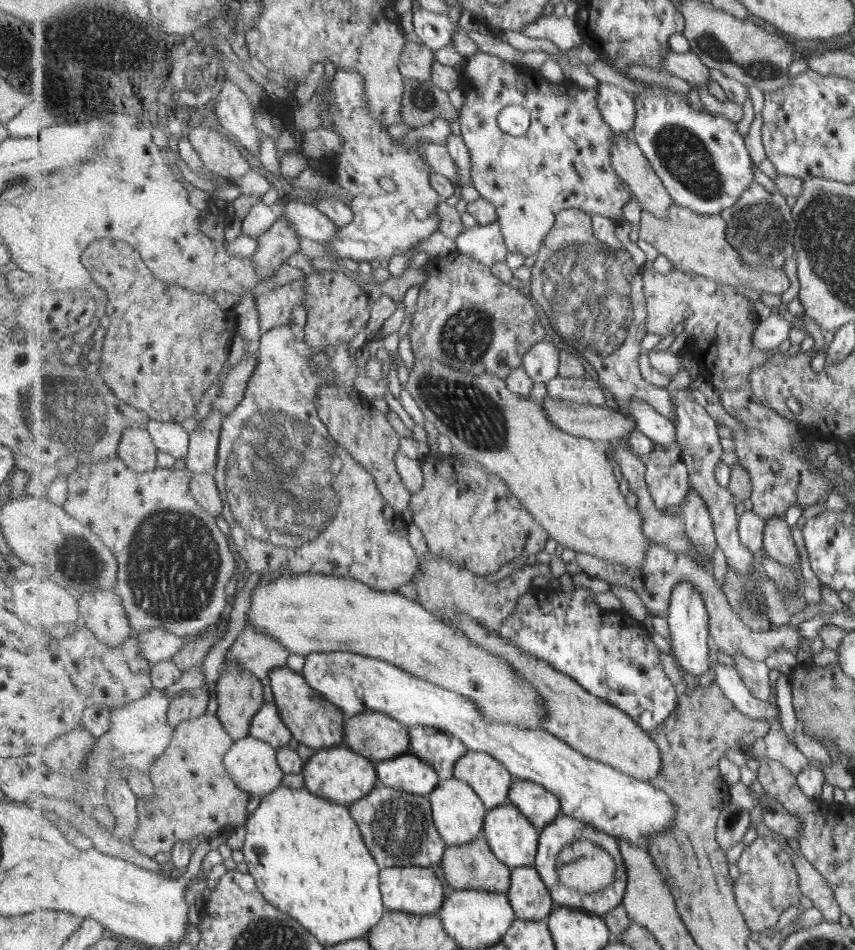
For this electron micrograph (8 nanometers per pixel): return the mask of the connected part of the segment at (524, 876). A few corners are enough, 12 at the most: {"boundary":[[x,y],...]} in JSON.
{"boundary":[[533,866],[512,870],[507,893],[519,919],[546,921],[556,907]]}

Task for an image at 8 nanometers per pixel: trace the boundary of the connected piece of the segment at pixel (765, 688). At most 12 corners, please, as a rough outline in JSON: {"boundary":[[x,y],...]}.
{"boundary":[[737,654],[734,664],[753,696],[771,696],[769,666]]}

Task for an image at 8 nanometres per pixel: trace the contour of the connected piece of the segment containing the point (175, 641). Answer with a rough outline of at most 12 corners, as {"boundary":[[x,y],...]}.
{"boundary":[[165,628],[135,636],[150,663],[171,660],[186,642]]}

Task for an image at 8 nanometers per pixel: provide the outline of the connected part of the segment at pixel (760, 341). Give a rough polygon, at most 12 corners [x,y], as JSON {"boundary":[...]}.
{"boundary":[[769,314],[754,333],[755,349],[776,351],[793,325]]}

